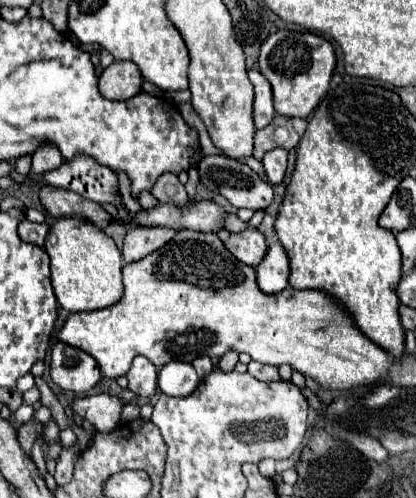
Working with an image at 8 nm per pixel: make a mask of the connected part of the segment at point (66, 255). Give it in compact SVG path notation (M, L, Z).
M60 218L44 244L50 256L52 286L58 304L68 312L92 312L116 304L124 294L122 254L116 242L84 218Z

